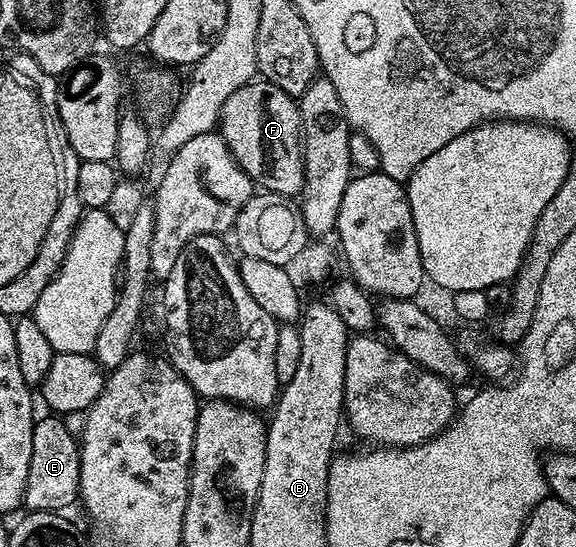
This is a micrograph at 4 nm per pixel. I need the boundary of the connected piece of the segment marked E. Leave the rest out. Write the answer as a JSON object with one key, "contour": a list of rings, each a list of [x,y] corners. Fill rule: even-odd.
{"contour":[[[45,413],[33,425],[31,433],[31,465],[27,469],[27,489],[23,500],[26,512],[30,511],[56,511],[68,512],[68,507],[78,502],[81,493],[81,445],[78,436],[67,429],[64,418],[57,413]]]}

